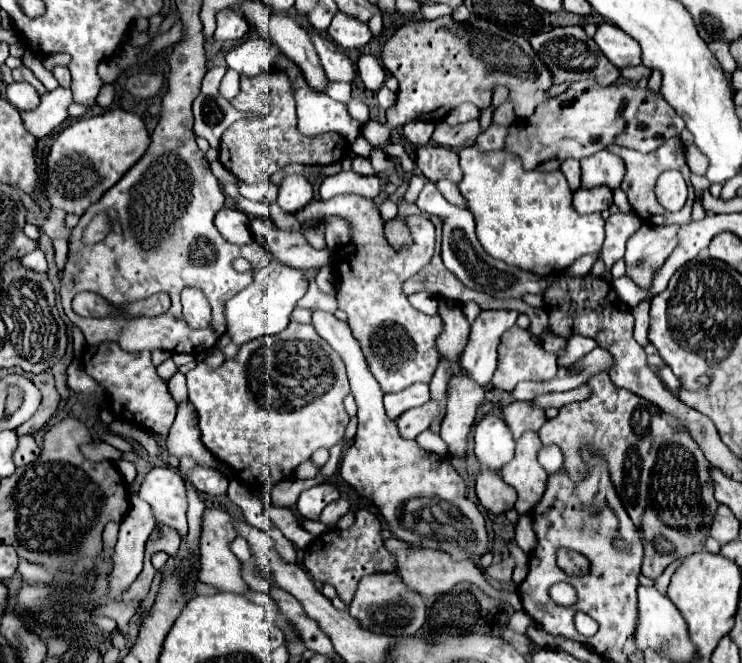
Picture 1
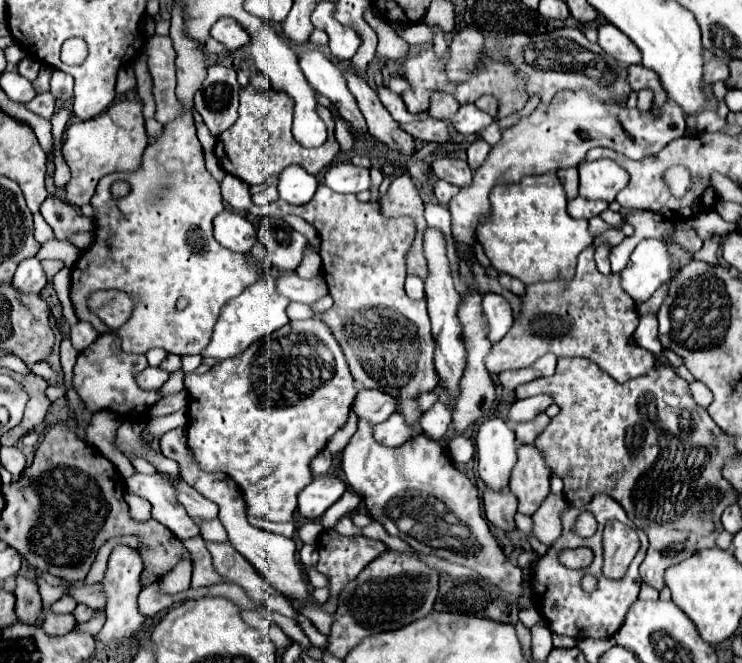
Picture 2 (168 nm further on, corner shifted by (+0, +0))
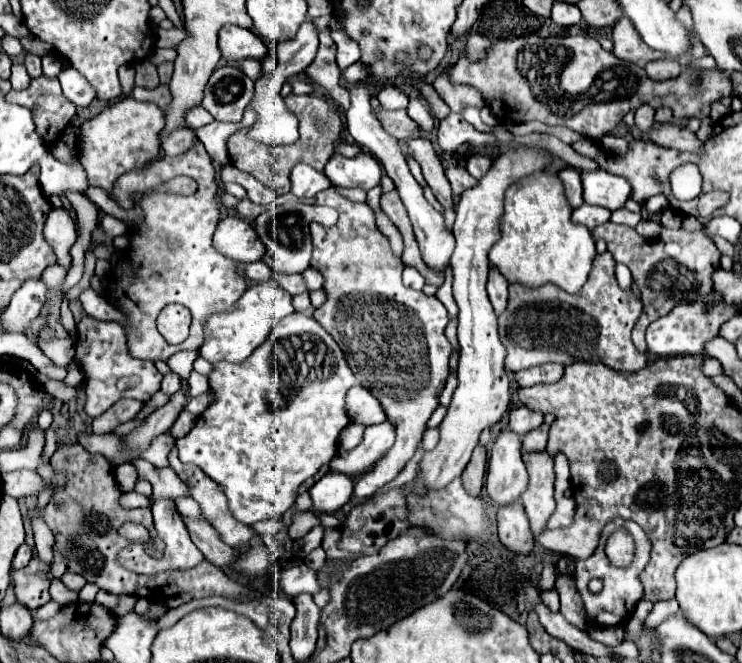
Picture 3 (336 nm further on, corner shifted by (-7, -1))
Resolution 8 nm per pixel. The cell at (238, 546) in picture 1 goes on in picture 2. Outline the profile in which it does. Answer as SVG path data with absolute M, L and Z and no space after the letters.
M193 518L193 522L199 526L201 536L205 540L219 540L219 542L227 542L227 534L223 532L223 526L217 518L213 520L201 520L201 518Z

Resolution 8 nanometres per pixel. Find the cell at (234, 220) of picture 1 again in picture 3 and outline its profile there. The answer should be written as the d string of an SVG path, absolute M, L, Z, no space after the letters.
M224 217L214 233L214 247L234 261L252 263L266 253L254 227L240 217Z

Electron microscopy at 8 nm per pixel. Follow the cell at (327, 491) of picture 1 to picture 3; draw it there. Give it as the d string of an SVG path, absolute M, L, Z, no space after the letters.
M328 473L324 475L312 489L312 511L314 513L334 513L352 497L354 483L344 473Z

